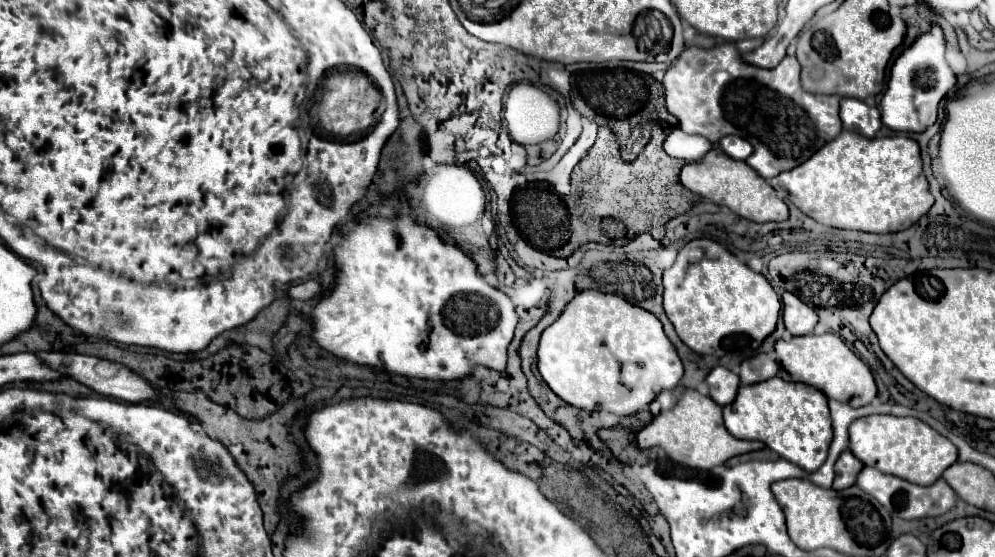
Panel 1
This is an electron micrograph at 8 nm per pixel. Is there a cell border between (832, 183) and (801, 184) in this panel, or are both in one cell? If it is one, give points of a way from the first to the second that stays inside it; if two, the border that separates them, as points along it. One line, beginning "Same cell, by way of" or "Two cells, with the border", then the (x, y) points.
Same cell, by way of (816, 169)

